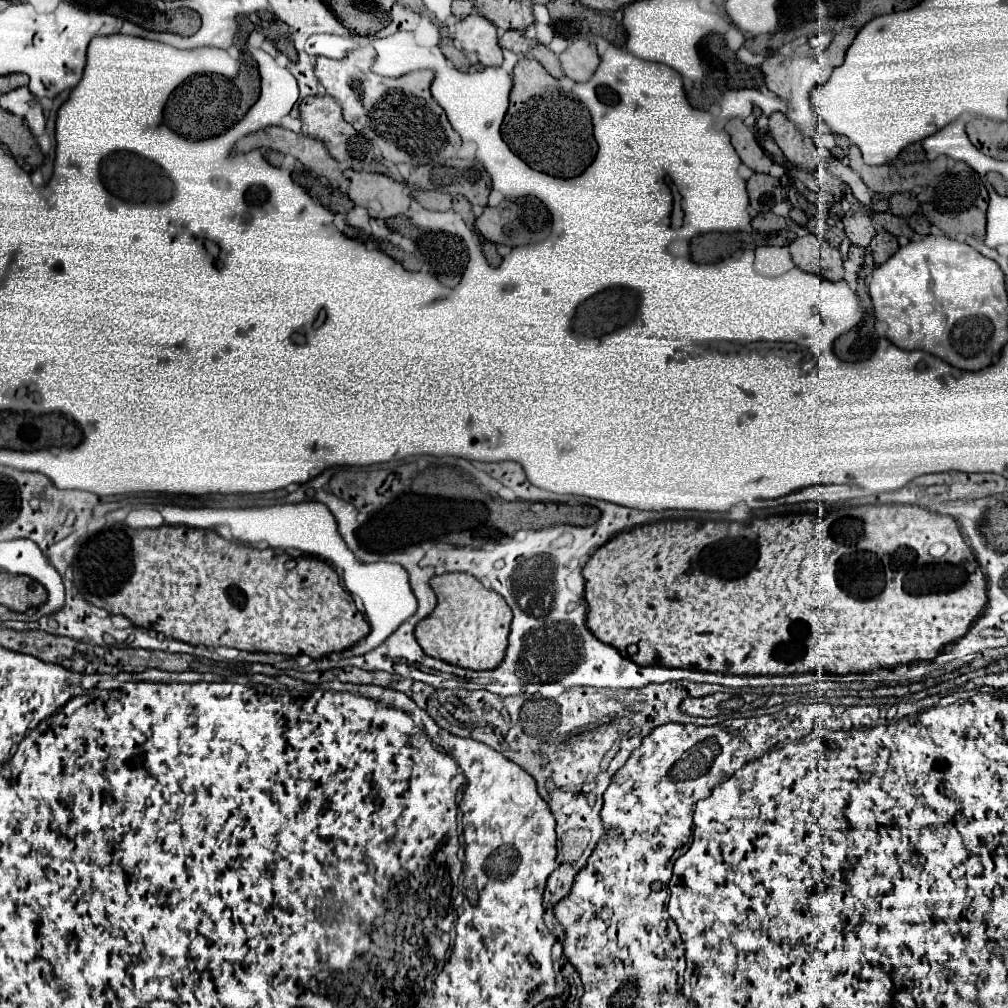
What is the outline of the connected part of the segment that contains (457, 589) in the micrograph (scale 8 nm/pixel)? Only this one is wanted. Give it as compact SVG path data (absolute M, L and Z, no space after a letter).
M441 574L431 578L437 594L435 610L417 624L415 638L425 654L469 670L491 670L501 664L507 650L513 612L493 590L487 590L471 574Z

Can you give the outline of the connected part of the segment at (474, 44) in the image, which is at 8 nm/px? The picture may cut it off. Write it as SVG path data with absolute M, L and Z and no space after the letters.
M469 14L457 22L457 44L465 52L475 52L483 66L501 66L501 46L497 44L497 26L479 14Z

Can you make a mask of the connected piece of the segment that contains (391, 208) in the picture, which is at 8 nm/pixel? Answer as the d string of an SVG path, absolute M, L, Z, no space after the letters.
M345 170L349 178L349 198L369 210L373 218L393 218L405 214L411 202L411 188L385 174Z

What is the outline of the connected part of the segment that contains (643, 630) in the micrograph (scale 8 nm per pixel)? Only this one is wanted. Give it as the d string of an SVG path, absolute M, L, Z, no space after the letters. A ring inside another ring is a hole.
M865 504L847 506L833 510L827 516L813 514L785 514L755 518L749 522L715 522L715 520L663 520L653 524L643 524L633 530L617 534L613 540L597 548L583 568L585 576L585 600L589 606L587 626L591 632L615 646L623 656L631 658L641 666L663 664L667 668L695 668L705 672L755 676L755 674L805 674L813 670L825 670L831 674L849 672L869 672L873 668L895 668L899 664L911 662L931 662L937 654L951 642L963 638L969 632L977 616L983 614L987 606L987 580L981 572L975 552L969 548L961 536L961 528L953 516L943 516L929 512L915 504ZM935 542L945 542L949 546L947 554L933 558L929 546Z

